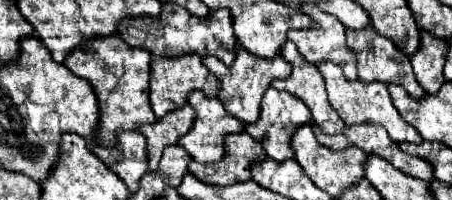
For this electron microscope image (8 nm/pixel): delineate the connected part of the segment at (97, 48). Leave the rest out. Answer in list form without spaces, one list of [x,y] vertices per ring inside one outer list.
[[[119,35],[101,37],[99,41],[85,41],[69,53],[65,65],[77,77],[83,77],[91,83],[101,113],[101,125],[97,125],[99,145],[111,147],[117,143],[117,129],[137,129],[139,125],[153,125],[157,121],[149,105],[149,65],[151,55],[145,49],[133,49],[125,45]]]

